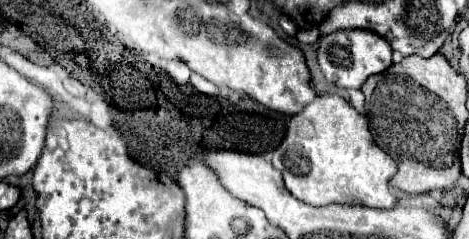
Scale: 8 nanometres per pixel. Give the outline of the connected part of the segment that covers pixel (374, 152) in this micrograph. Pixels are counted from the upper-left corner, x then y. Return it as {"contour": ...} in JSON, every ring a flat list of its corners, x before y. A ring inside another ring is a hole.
{"contour":[[319,94,303,112,291,118,285,140,279,148,273,150,273,166,283,174,285,188,301,202,311,206,327,206,327,204,364,205,369,208,393,208,397,204,397,196,391,192,389,180,397,172,395,160,381,150,373,134,369,132,367,118,361,116,347,100,337,94]]}

